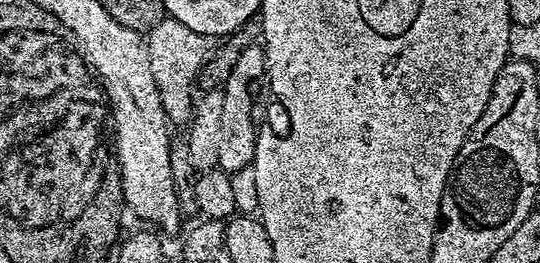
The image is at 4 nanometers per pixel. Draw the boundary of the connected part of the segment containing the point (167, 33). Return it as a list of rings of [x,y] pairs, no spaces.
[[[169,16],[155,21],[150,34],[145,35],[148,48],[148,64],[152,64],[152,80],[156,80],[156,88],[160,92],[160,100],[164,104],[164,112],[171,123],[189,123],[192,117],[192,94],[195,89],[201,68],[212,55],[212,42],[200,32],[192,32],[192,28],[180,24],[180,20]]]

